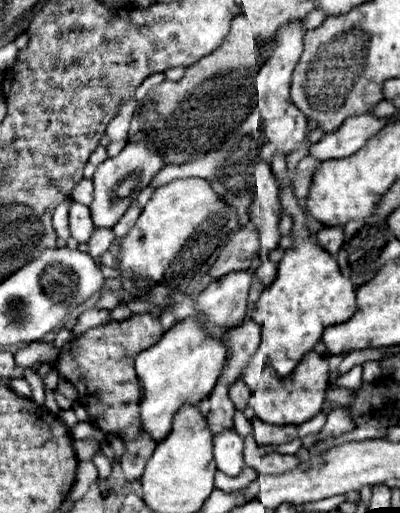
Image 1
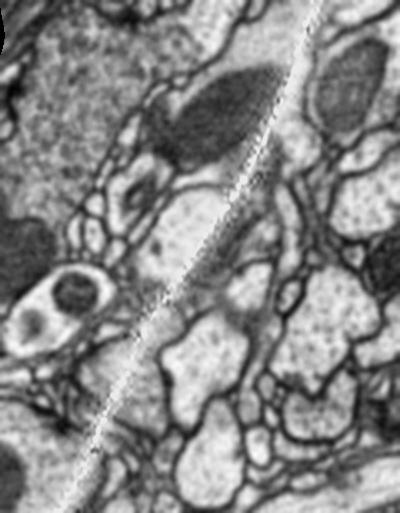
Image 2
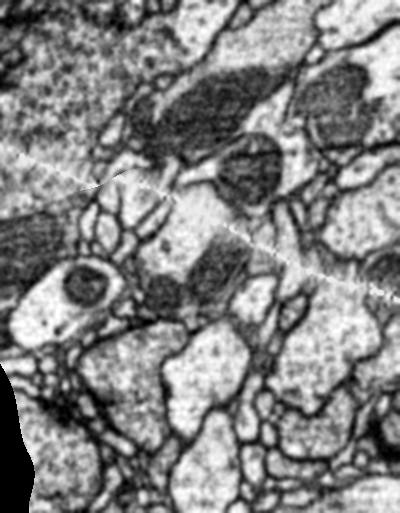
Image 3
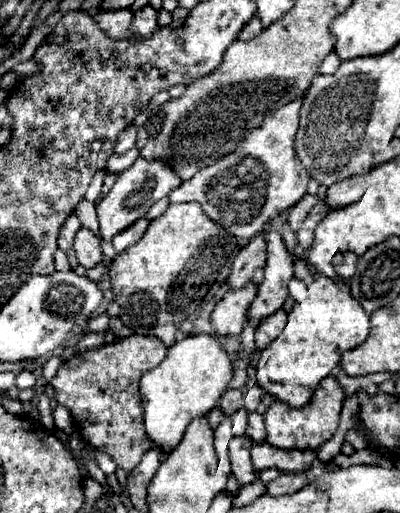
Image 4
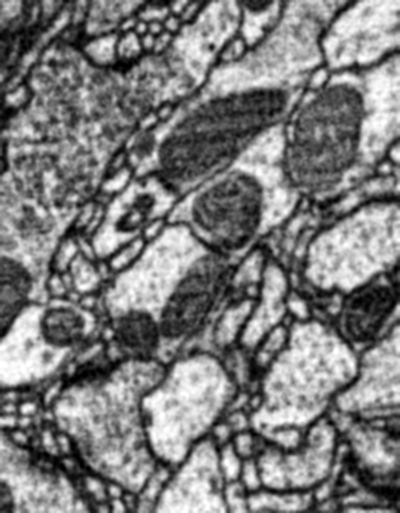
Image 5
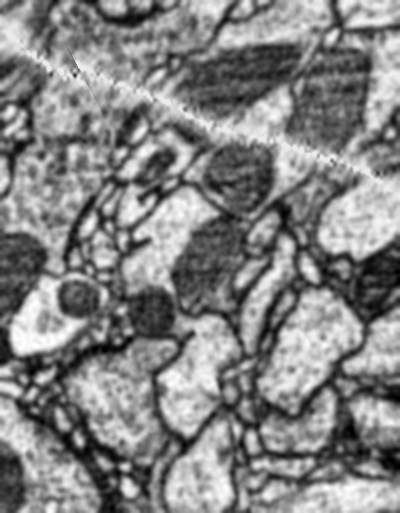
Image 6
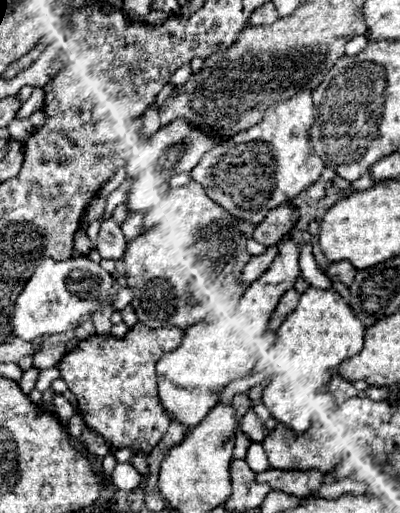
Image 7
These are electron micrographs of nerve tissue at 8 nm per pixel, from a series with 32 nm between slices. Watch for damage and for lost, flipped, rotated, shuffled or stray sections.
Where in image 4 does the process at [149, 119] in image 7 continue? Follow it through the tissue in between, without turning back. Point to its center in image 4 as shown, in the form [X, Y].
[117, 164]

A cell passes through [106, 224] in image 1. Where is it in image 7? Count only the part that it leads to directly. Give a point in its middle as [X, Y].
[171, 150]

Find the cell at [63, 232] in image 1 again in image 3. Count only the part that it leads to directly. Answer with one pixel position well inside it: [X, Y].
[87, 221]

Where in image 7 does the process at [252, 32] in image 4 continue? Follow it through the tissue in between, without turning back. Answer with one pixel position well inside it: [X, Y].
[267, 15]

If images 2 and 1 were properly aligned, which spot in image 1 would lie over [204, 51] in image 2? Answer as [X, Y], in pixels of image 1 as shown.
[199, 44]

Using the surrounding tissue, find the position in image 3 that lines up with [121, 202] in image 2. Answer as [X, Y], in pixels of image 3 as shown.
[136, 193]

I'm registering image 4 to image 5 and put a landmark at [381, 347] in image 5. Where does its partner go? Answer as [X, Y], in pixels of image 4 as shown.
[392, 309]

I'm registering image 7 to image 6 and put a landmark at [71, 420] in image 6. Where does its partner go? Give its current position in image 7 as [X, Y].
[69, 405]

